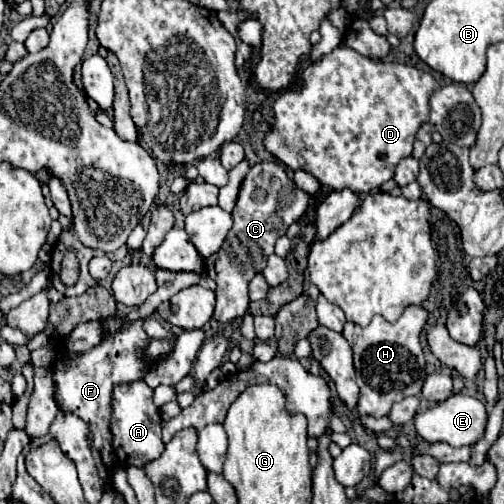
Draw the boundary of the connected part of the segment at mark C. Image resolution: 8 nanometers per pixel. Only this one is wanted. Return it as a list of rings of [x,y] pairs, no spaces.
[[[257,163],[249,169],[245,181],[241,183],[239,199],[233,209],[233,229],[229,231],[225,245],[215,255],[205,261],[207,275],[215,281],[215,319],[221,323],[229,323],[237,317],[243,317],[249,309],[247,285],[249,281],[261,273],[267,265],[267,257],[273,253],[275,241],[287,233],[287,227],[295,223],[307,209],[309,195],[301,191],[293,179],[287,177],[285,169],[279,163]]]

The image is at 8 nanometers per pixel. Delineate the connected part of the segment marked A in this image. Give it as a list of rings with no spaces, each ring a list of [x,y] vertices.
[[[145,381],[123,383],[115,387],[111,435],[113,435],[115,455],[123,469],[131,465],[143,469],[149,461],[157,459],[163,453],[165,445],[161,441],[161,413],[159,407],[153,403],[153,389]]]

